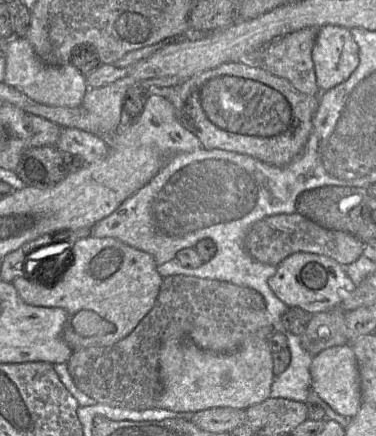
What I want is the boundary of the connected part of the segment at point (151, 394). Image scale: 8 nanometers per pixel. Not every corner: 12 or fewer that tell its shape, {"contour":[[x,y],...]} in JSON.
{"contour":[[163,278],[154,306],[111,346],[66,364],[98,404],[155,408],[170,325],[201,349],[273,333],[257,291]]}

